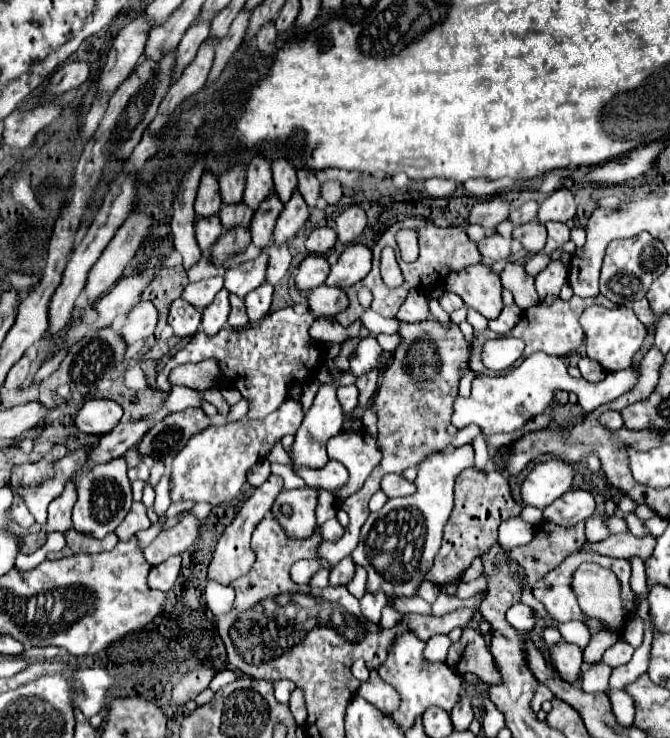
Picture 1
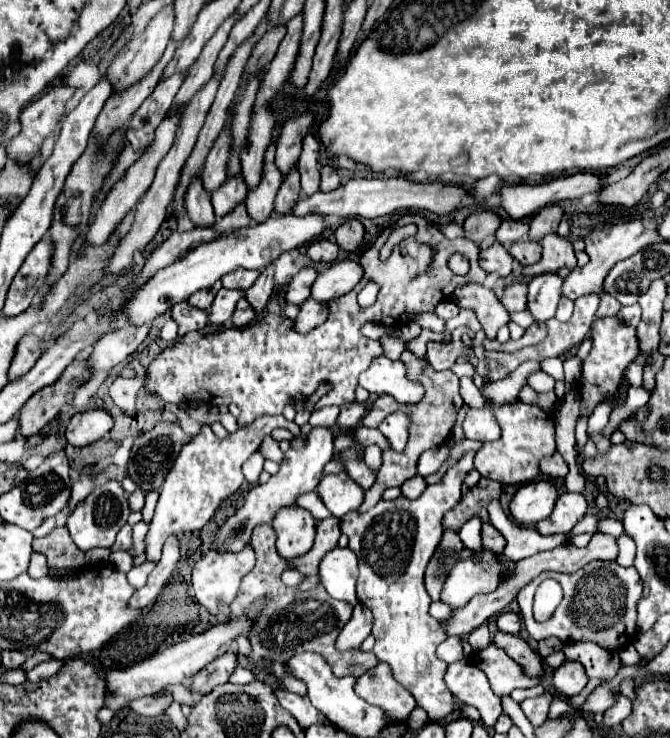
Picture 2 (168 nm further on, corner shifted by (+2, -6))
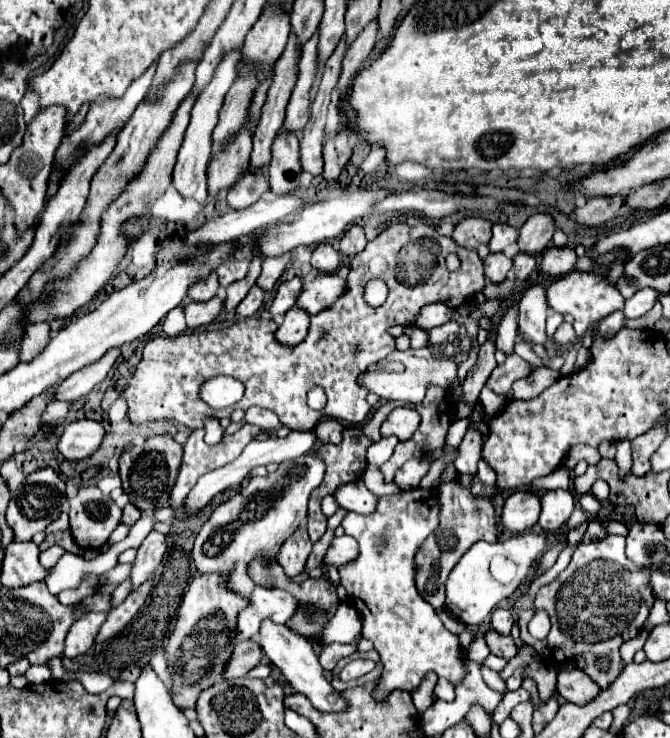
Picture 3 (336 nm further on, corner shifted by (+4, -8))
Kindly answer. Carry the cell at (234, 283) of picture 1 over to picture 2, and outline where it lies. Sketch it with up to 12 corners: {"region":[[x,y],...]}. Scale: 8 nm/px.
{"region":[[235,270],[221,278],[223,288],[247,290],[259,270]]}

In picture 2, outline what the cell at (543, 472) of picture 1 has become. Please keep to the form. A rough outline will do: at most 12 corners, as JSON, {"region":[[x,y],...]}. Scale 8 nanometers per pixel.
{"region":[[549,480],[515,492],[511,514],[535,524],[553,512],[559,492]]}

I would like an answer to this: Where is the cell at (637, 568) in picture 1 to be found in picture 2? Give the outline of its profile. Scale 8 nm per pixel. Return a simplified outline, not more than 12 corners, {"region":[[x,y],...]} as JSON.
{"region":[[629,536],[617,538],[617,562],[633,566],[635,542]]}

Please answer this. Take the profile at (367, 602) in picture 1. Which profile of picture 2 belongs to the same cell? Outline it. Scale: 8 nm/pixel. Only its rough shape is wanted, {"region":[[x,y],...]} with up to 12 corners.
{"region":[[357,604],[337,638],[337,648],[359,648],[373,630],[369,608]]}

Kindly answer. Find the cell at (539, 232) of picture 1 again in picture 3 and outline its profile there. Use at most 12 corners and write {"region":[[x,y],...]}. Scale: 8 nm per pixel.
{"region":[[529,254],[513,258],[515,278],[519,282],[533,274],[537,262]]}

